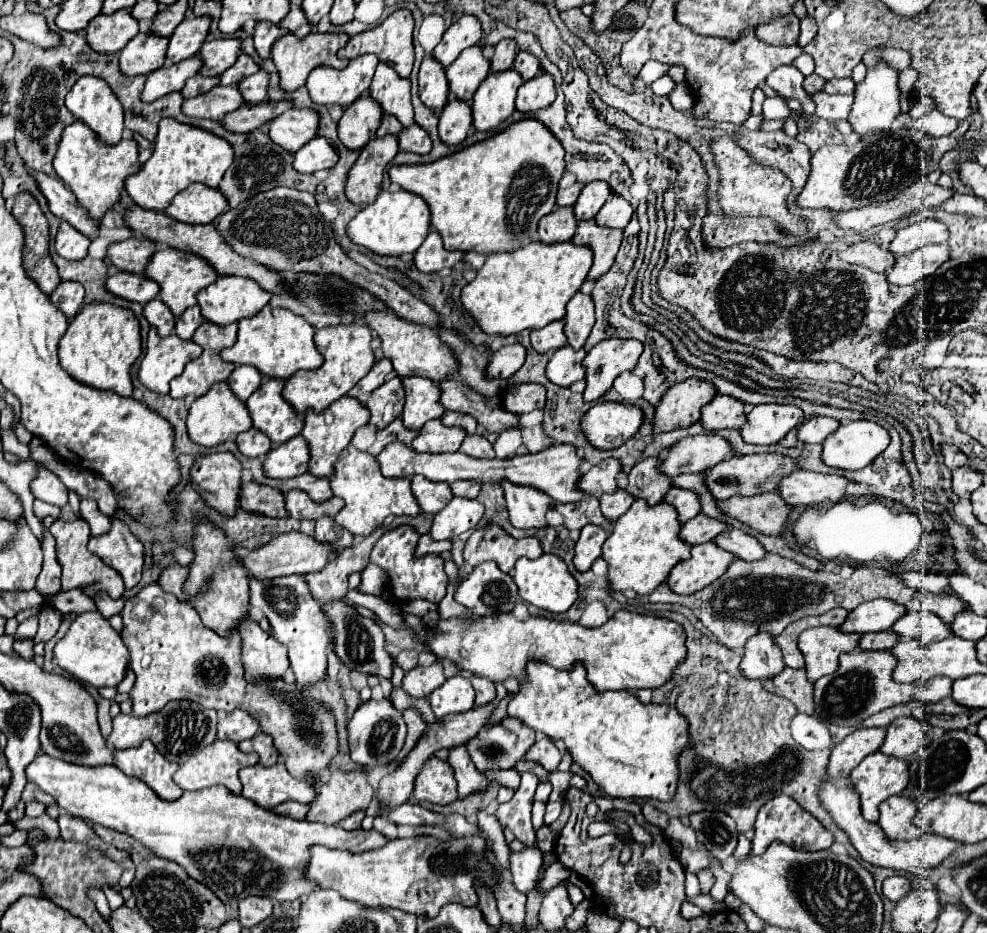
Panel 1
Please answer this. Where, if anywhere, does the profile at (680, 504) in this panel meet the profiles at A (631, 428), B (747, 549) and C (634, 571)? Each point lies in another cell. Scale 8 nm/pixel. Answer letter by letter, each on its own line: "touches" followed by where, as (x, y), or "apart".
A: apart
B: apart
C: touches (675, 510)

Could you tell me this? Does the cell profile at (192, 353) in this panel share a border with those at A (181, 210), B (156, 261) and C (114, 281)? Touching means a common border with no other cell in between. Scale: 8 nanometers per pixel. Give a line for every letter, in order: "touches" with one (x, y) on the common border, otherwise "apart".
A: apart
B: apart
C: apart

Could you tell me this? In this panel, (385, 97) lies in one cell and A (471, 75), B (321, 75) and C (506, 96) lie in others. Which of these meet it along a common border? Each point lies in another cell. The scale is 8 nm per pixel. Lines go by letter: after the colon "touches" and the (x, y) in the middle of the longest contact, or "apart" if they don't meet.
A: apart
B: touches (372, 77)
C: apart

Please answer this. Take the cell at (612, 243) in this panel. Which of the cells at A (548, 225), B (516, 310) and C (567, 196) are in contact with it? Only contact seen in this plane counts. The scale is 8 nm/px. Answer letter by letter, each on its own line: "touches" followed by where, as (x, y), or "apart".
A: touches (575, 231)
B: touches (589, 249)
C: apart

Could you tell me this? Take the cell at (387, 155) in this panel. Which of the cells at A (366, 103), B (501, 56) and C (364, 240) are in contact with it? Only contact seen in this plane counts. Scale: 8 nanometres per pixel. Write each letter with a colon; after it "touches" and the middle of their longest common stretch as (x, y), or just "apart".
A: touches (367, 143)
B: apart
C: touches (373, 200)

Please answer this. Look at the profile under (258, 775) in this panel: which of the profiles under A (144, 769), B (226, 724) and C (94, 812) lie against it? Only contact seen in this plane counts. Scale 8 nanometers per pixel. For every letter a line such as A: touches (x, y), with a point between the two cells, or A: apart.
A: apart
B: apart
C: touches (255, 803)

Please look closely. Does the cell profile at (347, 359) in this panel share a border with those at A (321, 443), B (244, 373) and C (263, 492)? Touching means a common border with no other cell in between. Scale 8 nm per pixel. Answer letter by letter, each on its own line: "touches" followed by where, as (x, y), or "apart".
A: touches (325, 408)
B: apart
C: apart

